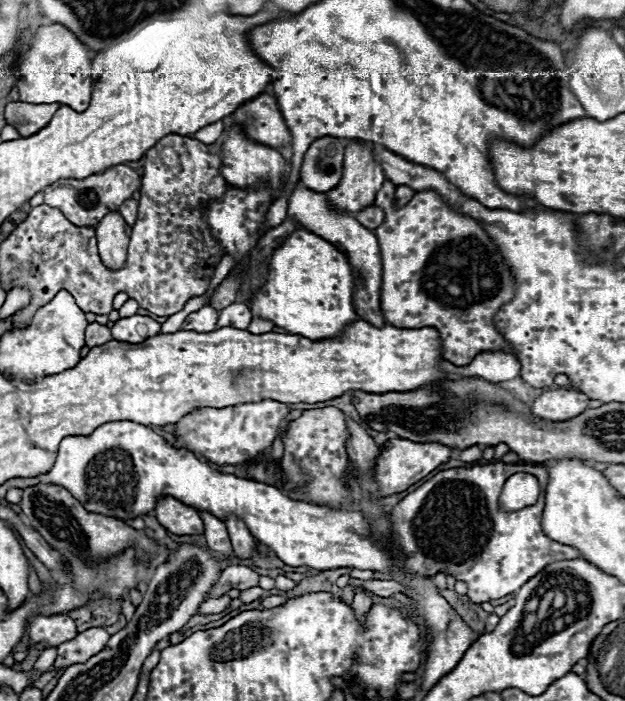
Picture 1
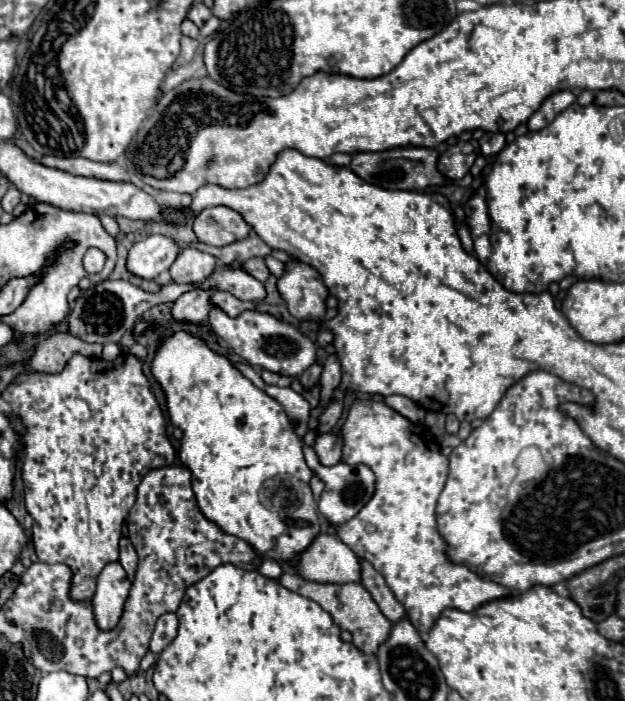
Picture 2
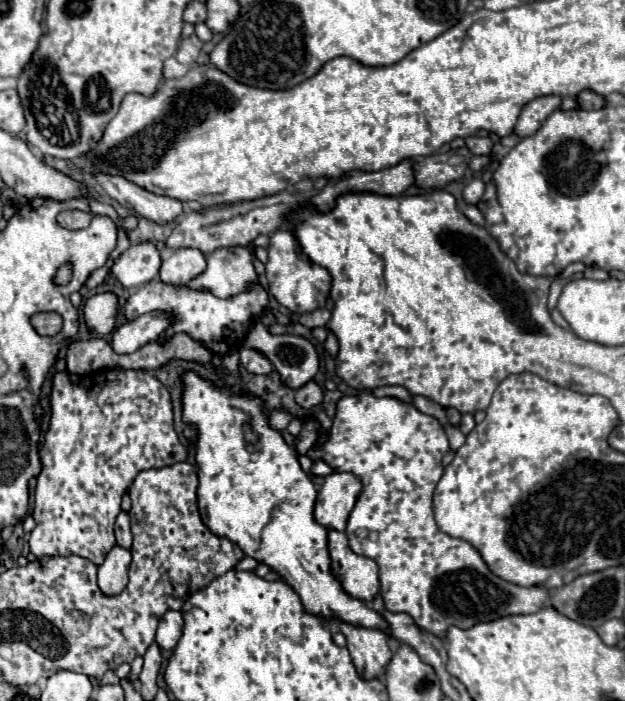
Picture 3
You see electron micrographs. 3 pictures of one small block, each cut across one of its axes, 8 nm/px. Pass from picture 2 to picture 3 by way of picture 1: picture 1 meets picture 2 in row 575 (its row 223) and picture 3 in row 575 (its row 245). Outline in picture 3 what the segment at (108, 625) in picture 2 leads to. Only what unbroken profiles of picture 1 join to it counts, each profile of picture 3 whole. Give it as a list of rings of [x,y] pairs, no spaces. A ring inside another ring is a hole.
[[[114,546],[108,552],[102,566],[98,566],[98,586],[106,596],[120,594],[128,584],[128,568],[130,568],[130,552]]]

